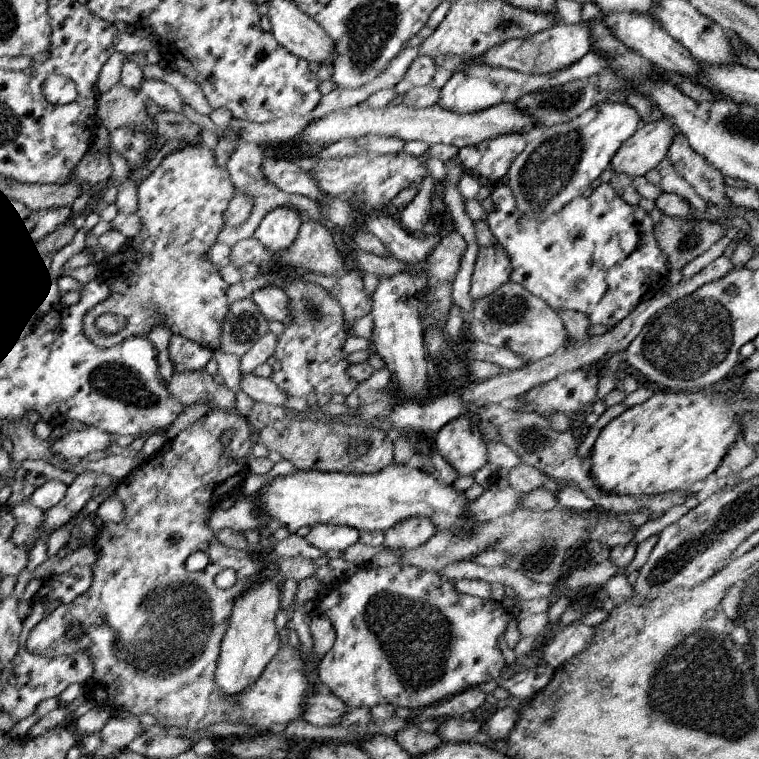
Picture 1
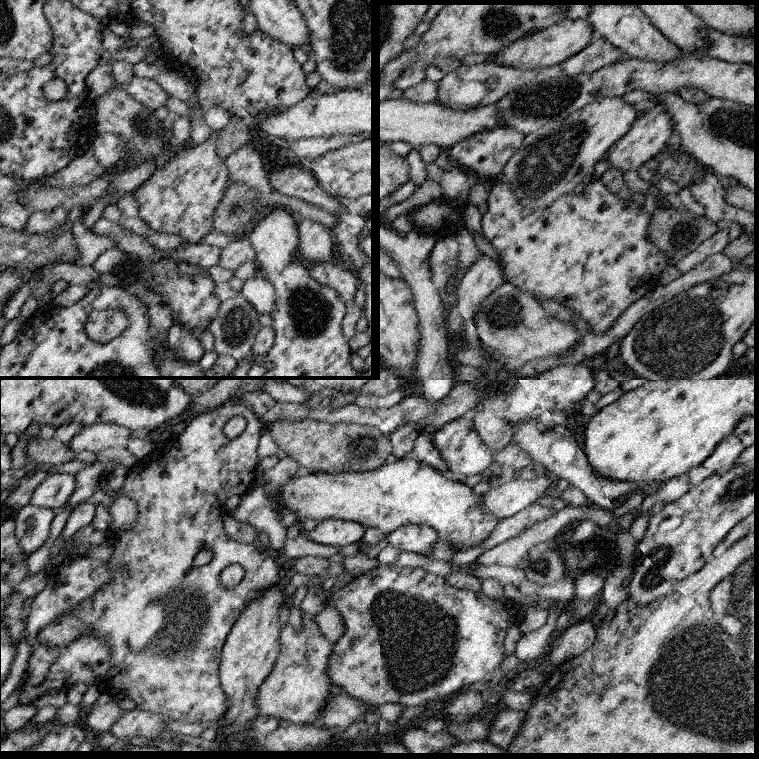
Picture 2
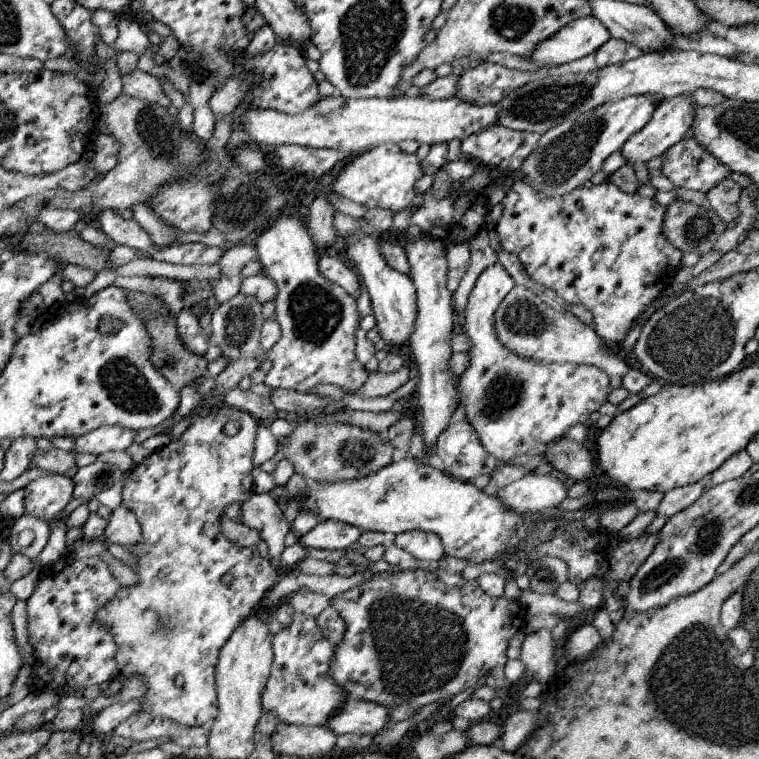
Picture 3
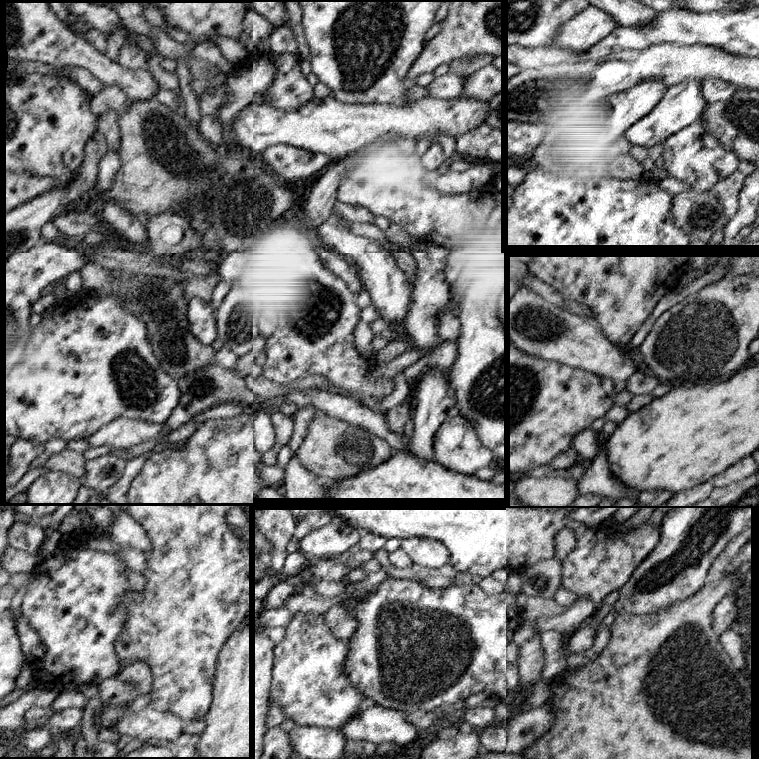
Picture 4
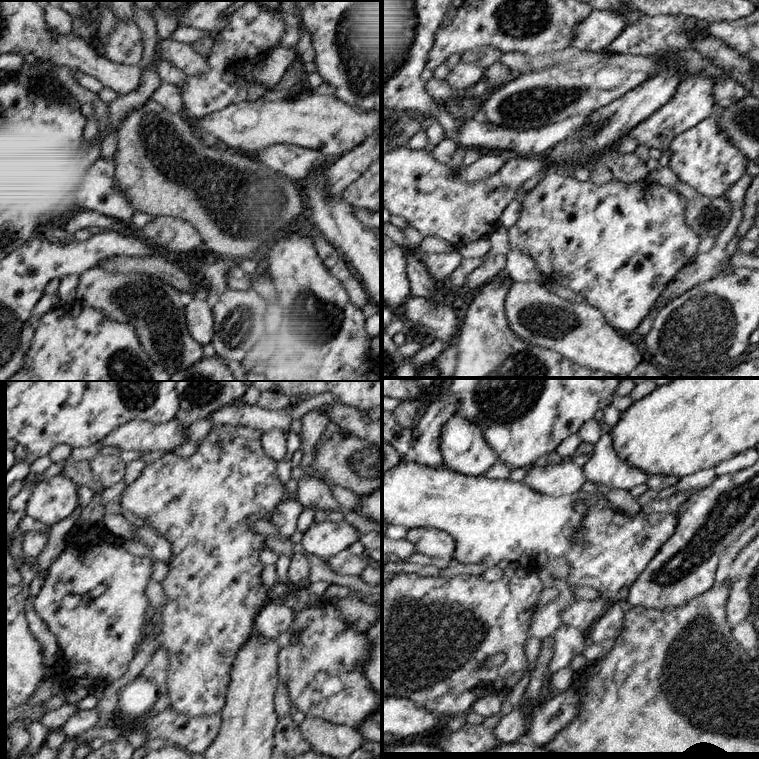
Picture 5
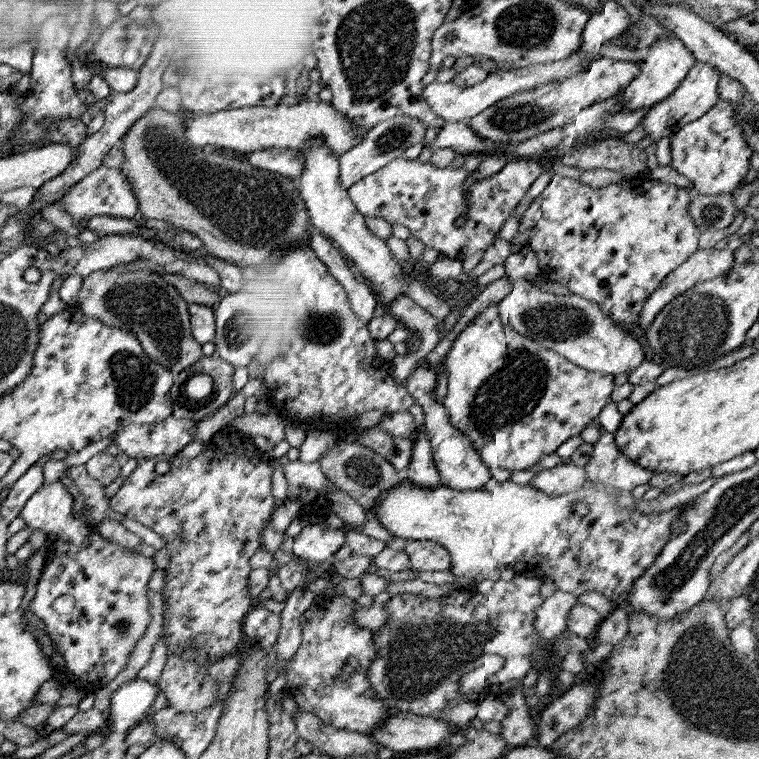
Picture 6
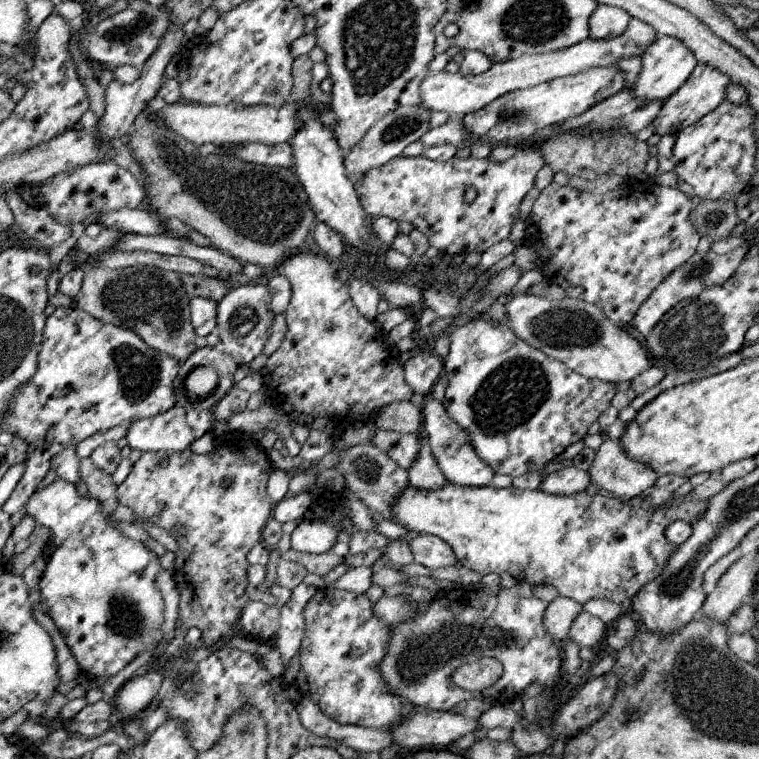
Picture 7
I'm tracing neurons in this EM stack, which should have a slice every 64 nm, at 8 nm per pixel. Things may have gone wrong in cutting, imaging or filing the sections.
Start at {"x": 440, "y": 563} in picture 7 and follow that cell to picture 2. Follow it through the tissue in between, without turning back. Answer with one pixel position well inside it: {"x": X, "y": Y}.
{"x": 409, "y": 539}

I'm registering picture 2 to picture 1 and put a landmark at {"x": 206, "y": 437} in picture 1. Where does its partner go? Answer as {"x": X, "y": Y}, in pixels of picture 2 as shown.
{"x": 211, "y": 433}

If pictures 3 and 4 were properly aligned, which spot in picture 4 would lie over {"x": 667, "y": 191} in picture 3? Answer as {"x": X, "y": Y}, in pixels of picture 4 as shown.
{"x": 668, "y": 183}

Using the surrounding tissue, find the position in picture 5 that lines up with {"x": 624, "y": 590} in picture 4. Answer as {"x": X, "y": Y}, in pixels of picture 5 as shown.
{"x": 636, "y": 580}

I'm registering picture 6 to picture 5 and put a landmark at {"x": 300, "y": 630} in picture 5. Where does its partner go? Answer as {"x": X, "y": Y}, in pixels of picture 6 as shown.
{"x": 293, "y": 633}

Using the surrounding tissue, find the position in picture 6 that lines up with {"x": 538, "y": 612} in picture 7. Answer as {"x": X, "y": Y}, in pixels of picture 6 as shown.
{"x": 539, "y": 607}

